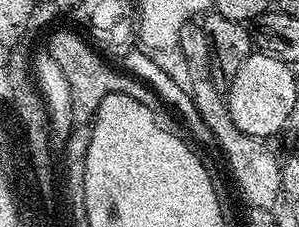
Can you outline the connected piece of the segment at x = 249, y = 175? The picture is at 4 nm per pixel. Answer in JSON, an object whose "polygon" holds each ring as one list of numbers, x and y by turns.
{"polygon":[[191,21,185,23,183,28,180,29,177,48,185,57,187,68,191,75,190,94,192,100,202,121,208,125,215,136,216,145,219,149,222,149,228,161,233,177,231,180,242,191,243,199,251,208,271,210,278,197,281,198,282,195,281,164,278,159,275,159,273,153,266,147,268,145,263,140,245,134,228,121,228,108,225,104,225,98,222,93,218,93,219,88,217,84,214,83,208,74,212,57,210,54,210,42,199,22]]}

